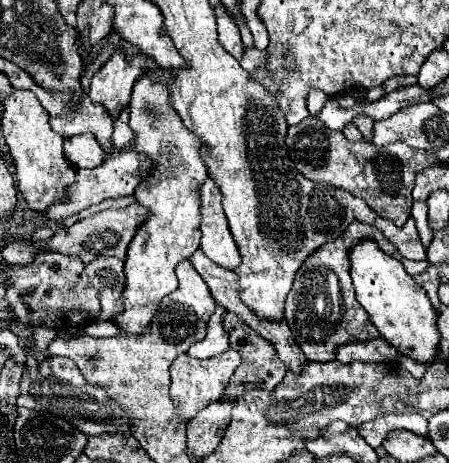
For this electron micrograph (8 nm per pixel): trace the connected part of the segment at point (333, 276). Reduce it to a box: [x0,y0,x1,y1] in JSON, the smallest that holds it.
[285,223,429,361]

